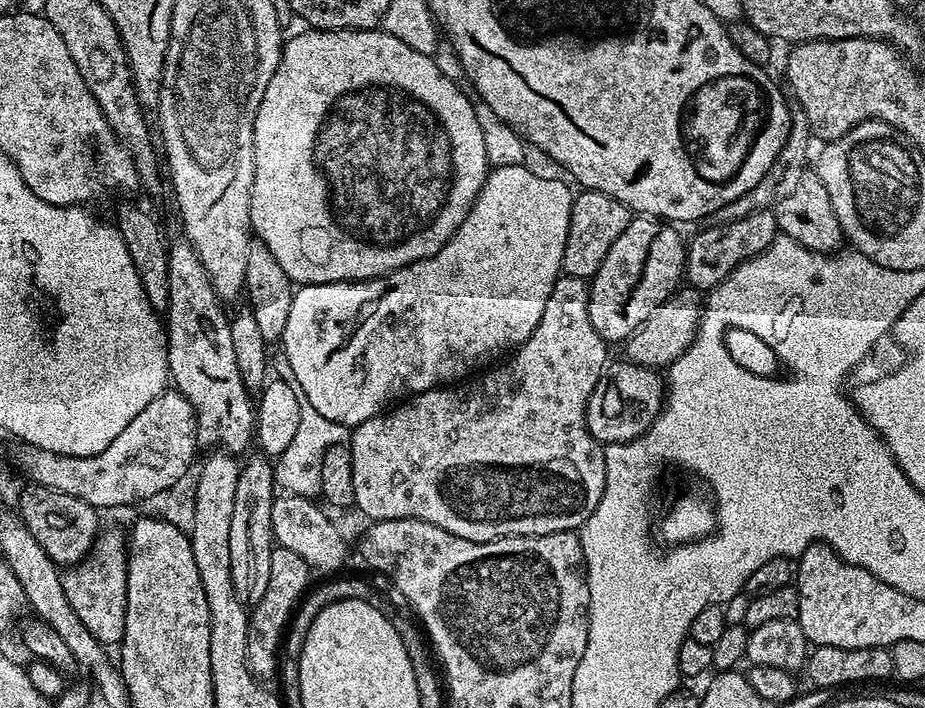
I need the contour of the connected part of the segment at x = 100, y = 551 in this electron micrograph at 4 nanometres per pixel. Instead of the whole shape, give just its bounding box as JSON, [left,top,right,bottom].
[61,528,130,646]

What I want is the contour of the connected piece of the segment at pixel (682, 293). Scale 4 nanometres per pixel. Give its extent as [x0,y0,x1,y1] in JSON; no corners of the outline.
[623,287,703,369]

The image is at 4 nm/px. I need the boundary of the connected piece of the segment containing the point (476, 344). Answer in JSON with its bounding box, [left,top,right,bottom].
[282,163,574,430]

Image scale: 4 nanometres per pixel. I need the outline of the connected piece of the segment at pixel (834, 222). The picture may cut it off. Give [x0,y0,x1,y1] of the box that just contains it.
[774,166,845,254]

